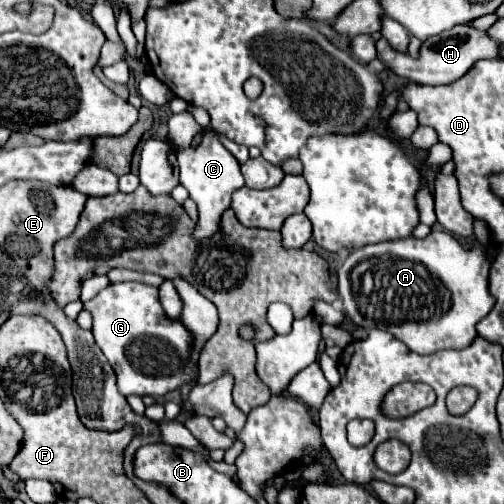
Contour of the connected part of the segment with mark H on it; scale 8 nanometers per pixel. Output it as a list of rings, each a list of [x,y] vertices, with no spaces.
[[[454,26],[454,28],[450,28],[442,34],[426,38],[420,46],[420,56],[418,58],[412,58],[410,54],[394,50],[384,38],[380,38],[376,42],[376,50],[378,50],[378,60],[382,60],[382,64],[388,70],[392,70],[396,76],[406,78],[406,80],[416,82],[416,84],[436,86],[436,84],[450,84],[450,82],[458,80],[480,58],[496,58],[498,50],[500,50],[500,44],[494,42],[492,38],[488,38],[486,32],[472,30],[468,26]]]

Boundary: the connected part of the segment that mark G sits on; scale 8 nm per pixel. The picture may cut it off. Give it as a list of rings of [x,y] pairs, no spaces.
[[[140,282],[108,284],[92,300],[84,302],[84,310],[92,314],[96,346],[114,368],[120,394],[158,398],[194,376],[194,366],[188,362],[190,334],[178,320],[164,314],[158,302],[158,288]]]

